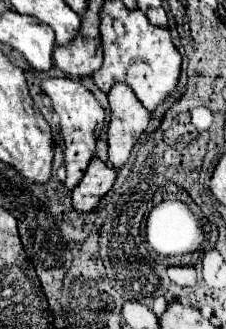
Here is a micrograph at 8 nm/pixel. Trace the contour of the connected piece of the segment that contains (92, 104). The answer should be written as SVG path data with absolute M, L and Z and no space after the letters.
M45 78L41 84L43 92L51 98L53 110L59 114L59 126L61 126L61 136L63 136L63 160L67 168L67 178L63 180L63 186L67 190L73 190L77 182L85 174L85 166L89 166L91 158L95 156L95 128L103 126L105 122L105 110L101 104L95 100L95 96L85 88L79 80L73 78Z

